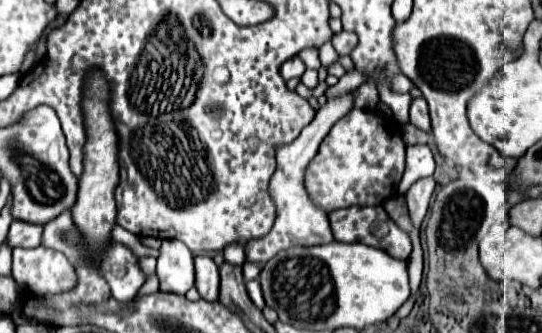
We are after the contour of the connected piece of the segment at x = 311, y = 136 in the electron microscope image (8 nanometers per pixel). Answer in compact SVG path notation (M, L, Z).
M349 91L349 93L339 95L339 97L329 97L327 103L323 107L319 107L315 119L307 127L303 127L301 135L293 143L279 147L279 151L277 151L277 171L273 173L273 177L269 181L269 193L271 193L271 199L275 203L275 223L273 223L271 231L265 237L251 239L245 245L247 261L267 263L275 253L279 253L285 247L295 247L295 245L311 247L311 245L323 245L323 243L333 241L333 233L331 233L331 227L329 227L327 213L319 211L319 207L315 207L307 199L307 193L303 191L303 171L307 169L307 163L311 161L311 157L315 157L315 151L319 149L327 131L341 117L345 117L347 111L353 109L353 99L355 99L355 91Z

